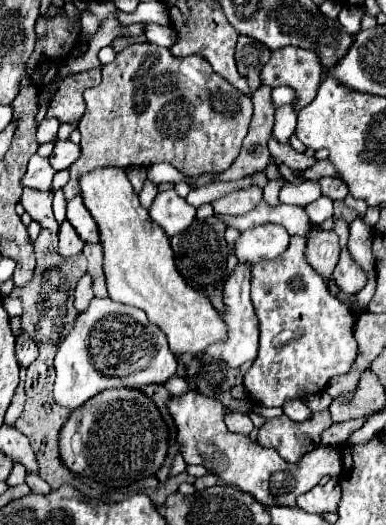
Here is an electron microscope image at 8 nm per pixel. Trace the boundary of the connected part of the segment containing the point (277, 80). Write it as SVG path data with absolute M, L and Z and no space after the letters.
M287 45L271 53L267 67L261 71L261 81L269 87L293 87L299 93L299 107L303 107L313 101L321 83L321 73L323 67L317 51Z

